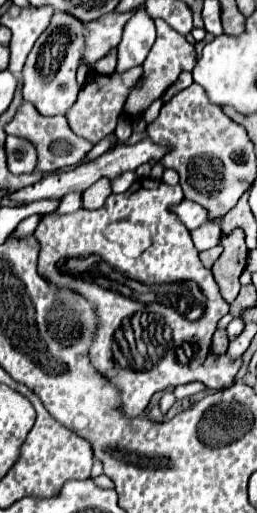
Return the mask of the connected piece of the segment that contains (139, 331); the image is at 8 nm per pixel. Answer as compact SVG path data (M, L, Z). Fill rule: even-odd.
M137 179L125 193L111 193L101 209L79 209L69 215L51 213L39 221L35 231L35 239L41 245L37 263L39 275L47 283L59 289L67 287L93 303L97 327L89 347L89 359L97 373L105 377L107 383L113 383L121 393L121 411L129 419L139 417L151 395L159 389L165 389L167 385L177 387L189 381L203 381L209 389L215 391L229 389L235 383L235 375L241 365L241 359L231 361L227 355L217 357L209 349L211 329L215 329L217 321L229 313L229 303L219 295L213 273L203 267L199 251L191 241L189 229L171 211L171 207L179 205L181 201L181 185L171 187L155 179ZM119 219L139 219L139 223L151 231L153 243L143 251L143 255L135 259L123 255L121 247L115 241L109 241L103 233L109 225L119 223Z

